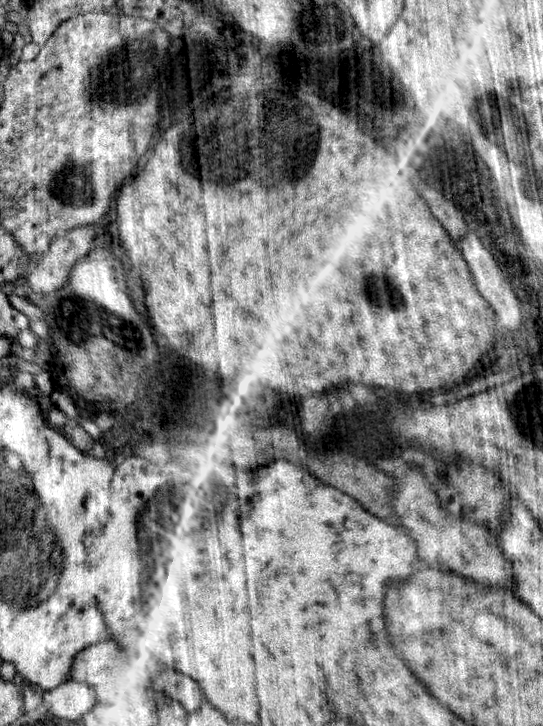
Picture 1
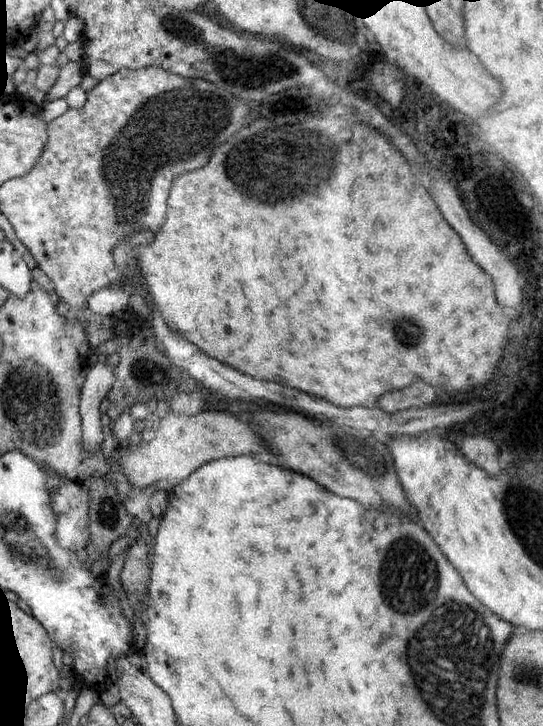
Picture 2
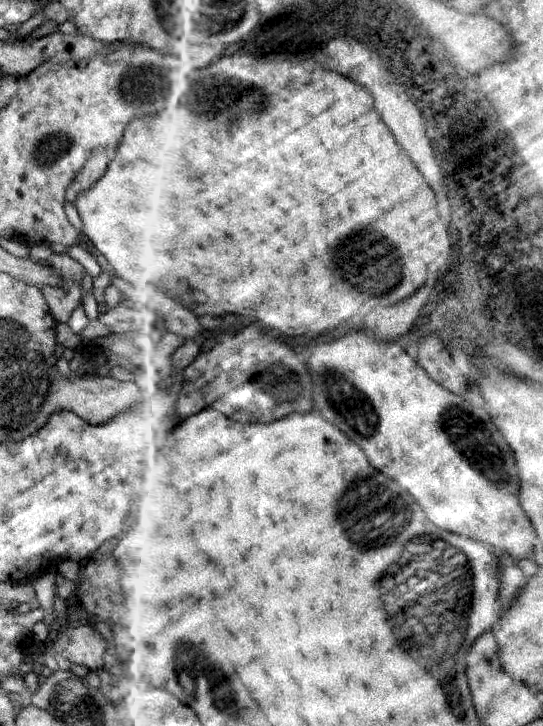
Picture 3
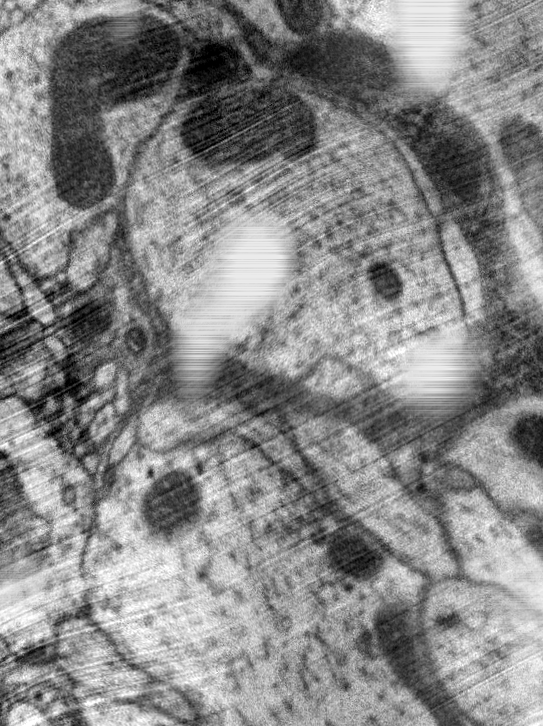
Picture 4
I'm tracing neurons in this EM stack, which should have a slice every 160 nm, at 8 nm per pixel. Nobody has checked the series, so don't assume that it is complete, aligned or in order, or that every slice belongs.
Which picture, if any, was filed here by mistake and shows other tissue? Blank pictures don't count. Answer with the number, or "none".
none

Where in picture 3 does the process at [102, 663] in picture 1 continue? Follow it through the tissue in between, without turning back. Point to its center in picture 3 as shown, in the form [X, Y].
[83, 645]

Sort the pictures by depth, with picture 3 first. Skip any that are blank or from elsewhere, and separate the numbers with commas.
3, 2, 4, 1

